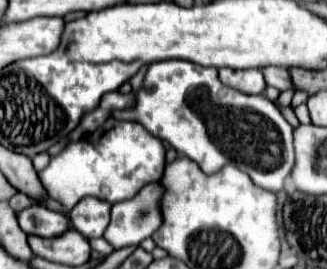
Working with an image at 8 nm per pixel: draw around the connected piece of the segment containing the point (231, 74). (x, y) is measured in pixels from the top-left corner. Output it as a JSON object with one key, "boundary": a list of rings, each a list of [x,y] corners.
{"boundary":[[[219,69],[219,79],[227,85],[233,87],[241,93],[263,93],[267,83],[265,77],[261,75],[261,69],[247,69],[247,71],[233,71],[233,69]]]}

